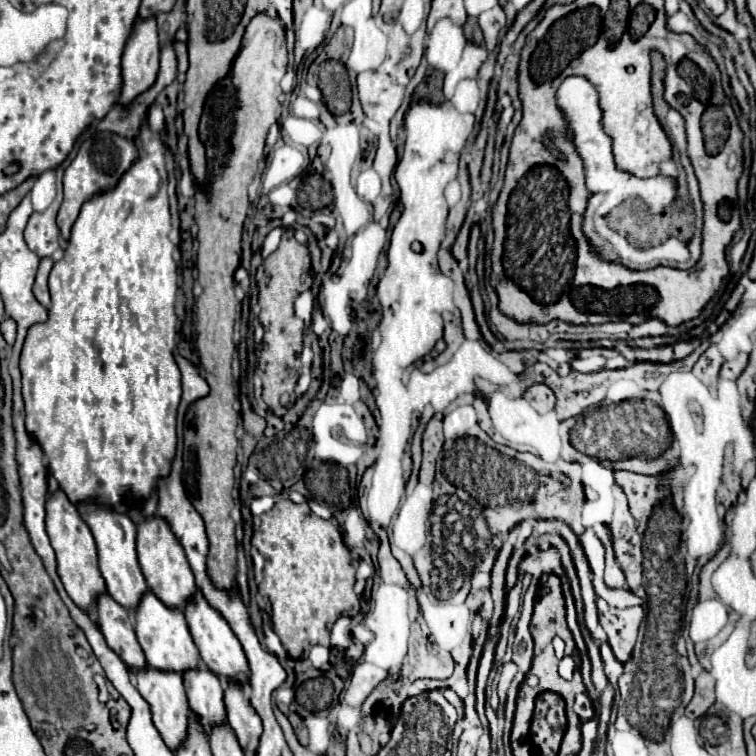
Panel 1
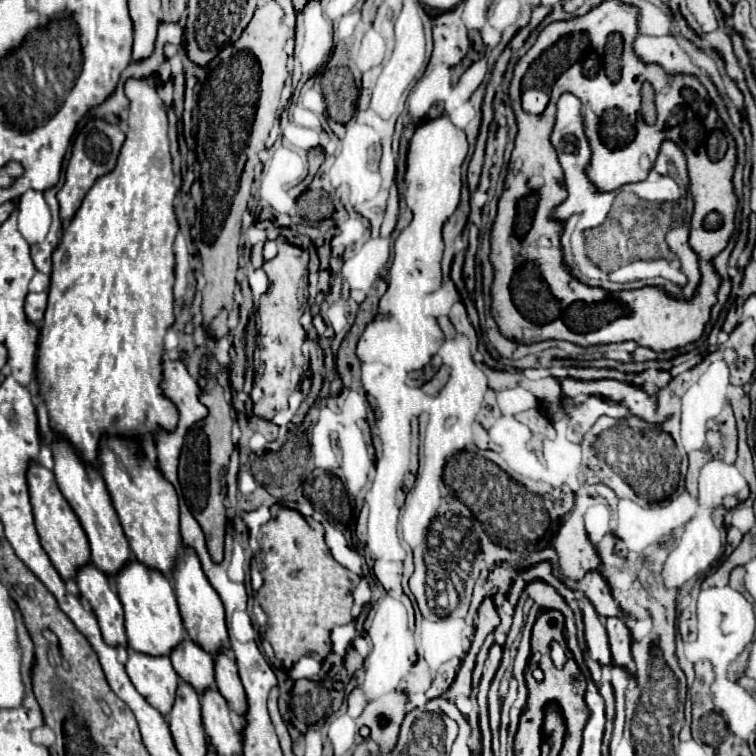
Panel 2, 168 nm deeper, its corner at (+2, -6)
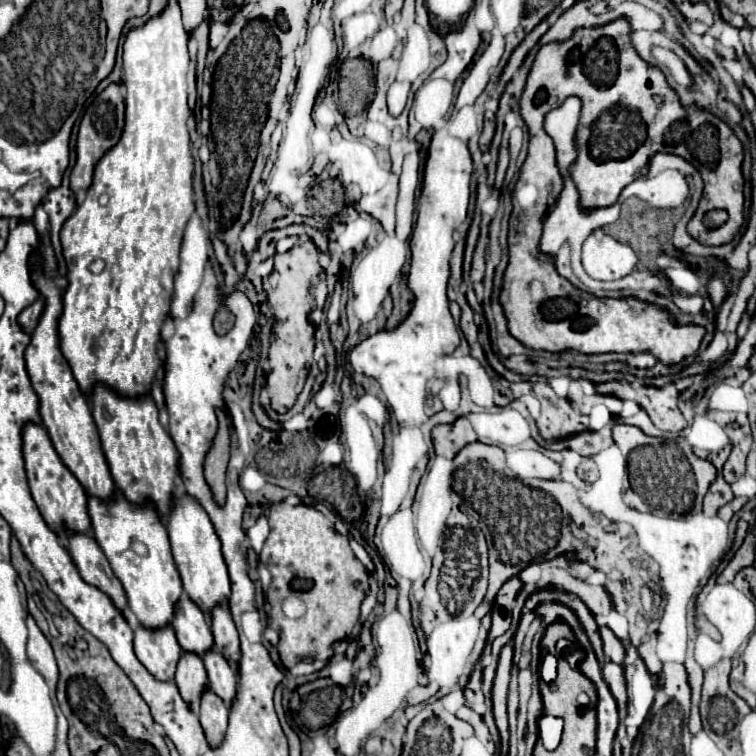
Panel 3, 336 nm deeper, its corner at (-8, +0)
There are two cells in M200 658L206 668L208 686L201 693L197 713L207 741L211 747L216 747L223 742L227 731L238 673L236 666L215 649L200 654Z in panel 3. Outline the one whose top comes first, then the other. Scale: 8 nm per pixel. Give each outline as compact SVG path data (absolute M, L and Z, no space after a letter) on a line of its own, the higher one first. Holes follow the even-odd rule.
M209 649L200 654L205 665L208 685L211 690L221 697L228 706L232 706L236 696L238 673L236 666L230 660L223 657L219 651Z
M208 685L203 693L197 709L199 722L205 731L205 737L211 747L216 747L223 742L230 717L230 706L221 697L217 696Z

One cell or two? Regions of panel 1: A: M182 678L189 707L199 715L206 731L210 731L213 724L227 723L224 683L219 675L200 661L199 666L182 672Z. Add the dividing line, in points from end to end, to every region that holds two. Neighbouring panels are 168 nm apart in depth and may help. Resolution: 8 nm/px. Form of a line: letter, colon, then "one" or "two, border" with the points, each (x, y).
A: one

